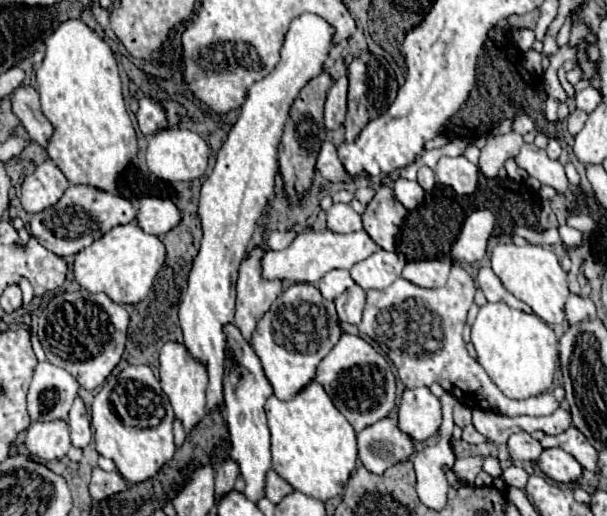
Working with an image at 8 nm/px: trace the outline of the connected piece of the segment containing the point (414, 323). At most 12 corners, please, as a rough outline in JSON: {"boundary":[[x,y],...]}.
{"boundary":[[398,278],[366,292],[358,330],[406,388],[438,382],[466,406],[548,416],[552,392],[506,398],[462,340],[474,280]]}

